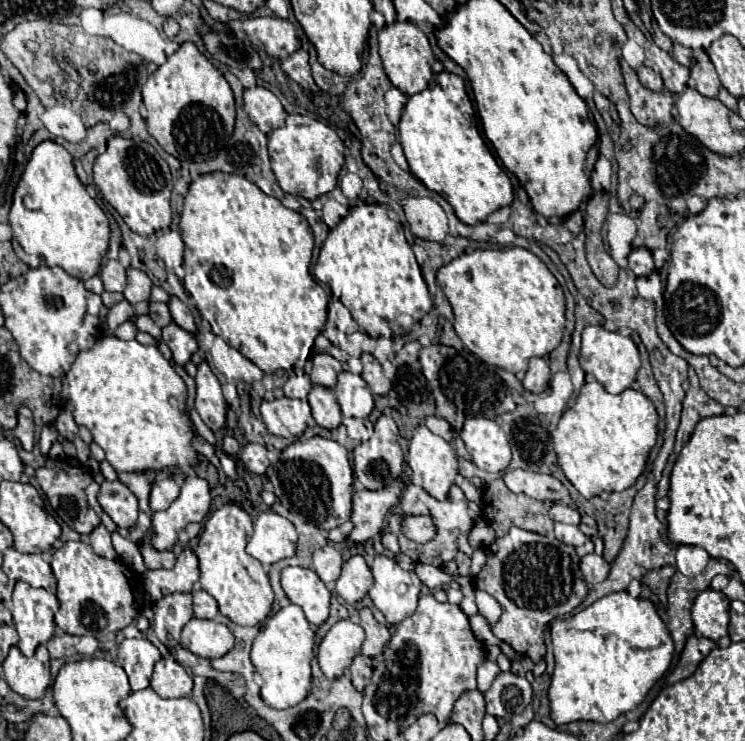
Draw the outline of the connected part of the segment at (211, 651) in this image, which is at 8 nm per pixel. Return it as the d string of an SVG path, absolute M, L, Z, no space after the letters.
M192 618L182 628L182 646L200 658L214 660L232 650L234 636L226 624Z

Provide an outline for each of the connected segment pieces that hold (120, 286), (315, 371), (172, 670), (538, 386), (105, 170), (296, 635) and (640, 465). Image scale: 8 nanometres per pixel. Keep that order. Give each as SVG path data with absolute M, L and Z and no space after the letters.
M108 260L100 270L100 278L104 282L104 290L122 292L126 288L126 268L118 260Z
M316 354L312 358L312 362L314 362L314 368L312 368L310 380L314 384L326 386L326 388L334 388L336 376L342 370L342 364L336 358L332 358L330 354Z
M158 660L150 678L152 690L162 698L184 698L192 694L192 676L176 660Z
M530 358L528 362L528 372L522 378L522 384L526 390L534 394L542 394L548 390L550 382L550 368L544 358Z
M114 136L108 140L108 148L94 162L94 184L102 192L102 196L116 208L116 212L124 218L128 228L140 236L150 236L156 230L164 230L172 222L170 210L170 192L172 192L172 176L168 164L148 142L126 140L122 136Z
M288 604L270 616L258 636L254 638L254 646L250 652L252 664L256 672L262 676L262 700L272 708L290 708L302 702L311 689L311 662L314 652L314 632L302 612L300 606Z
M586 382L572 408L568 408L552 432L554 452L564 476L584 496L602 492L620 492L630 488L644 472L648 452L658 438L658 414L652 402L640 390L608 394L602 384Z

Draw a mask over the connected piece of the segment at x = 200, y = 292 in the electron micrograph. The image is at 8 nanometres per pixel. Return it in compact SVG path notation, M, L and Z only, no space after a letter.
M212 172L212 174L200 176L196 182L190 184L190 190L188 190L186 198L184 198L184 208L182 208L182 214L180 214L180 234L182 234L184 246L186 246L184 248L184 270L186 270L184 288L194 298L194 304L196 304L200 316L210 322L212 332L216 336L222 336L232 348L236 348L242 356L246 356L250 362L254 362L264 372L276 372L276 370L290 372L296 367L303 368L305 362L312 355L314 342L316 342L315 338L320 336L320 332L322 332L322 328L326 324L326 312L328 312L328 308L326 308L328 306L328 294L310 276L310 260L312 260L314 236L312 236L312 230L310 230L306 218L302 214L282 206L282 202L278 198L264 194L256 184L252 184L244 176L226 174L226 172Z

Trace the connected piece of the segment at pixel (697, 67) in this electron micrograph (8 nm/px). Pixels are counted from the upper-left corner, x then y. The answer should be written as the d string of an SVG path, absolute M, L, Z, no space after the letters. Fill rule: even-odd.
M696 62L690 68L690 78L696 82L696 90L706 98L716 98L720 90L718 74L712 66L712 62Z

